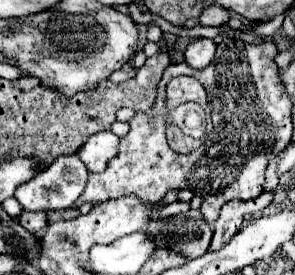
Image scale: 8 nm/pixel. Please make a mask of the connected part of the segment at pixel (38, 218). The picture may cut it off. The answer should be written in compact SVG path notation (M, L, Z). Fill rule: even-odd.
M23 212L23 228L29 232L37 232L47 226L45 212Z

